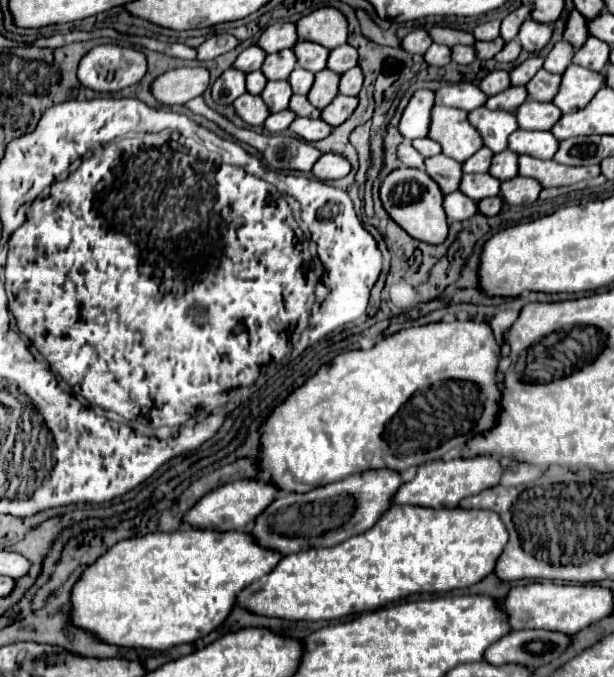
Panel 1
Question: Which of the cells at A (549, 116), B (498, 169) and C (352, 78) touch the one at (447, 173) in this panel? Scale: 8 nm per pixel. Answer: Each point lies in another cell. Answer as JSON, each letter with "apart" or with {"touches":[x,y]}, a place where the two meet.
{"A":"apart","B":"apart","C":"apart"}

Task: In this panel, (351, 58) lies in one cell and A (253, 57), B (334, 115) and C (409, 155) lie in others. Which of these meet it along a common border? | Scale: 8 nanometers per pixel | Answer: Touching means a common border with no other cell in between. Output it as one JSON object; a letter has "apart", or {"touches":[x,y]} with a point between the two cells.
{"A":"apart","B":"apart","C":"apart"}

